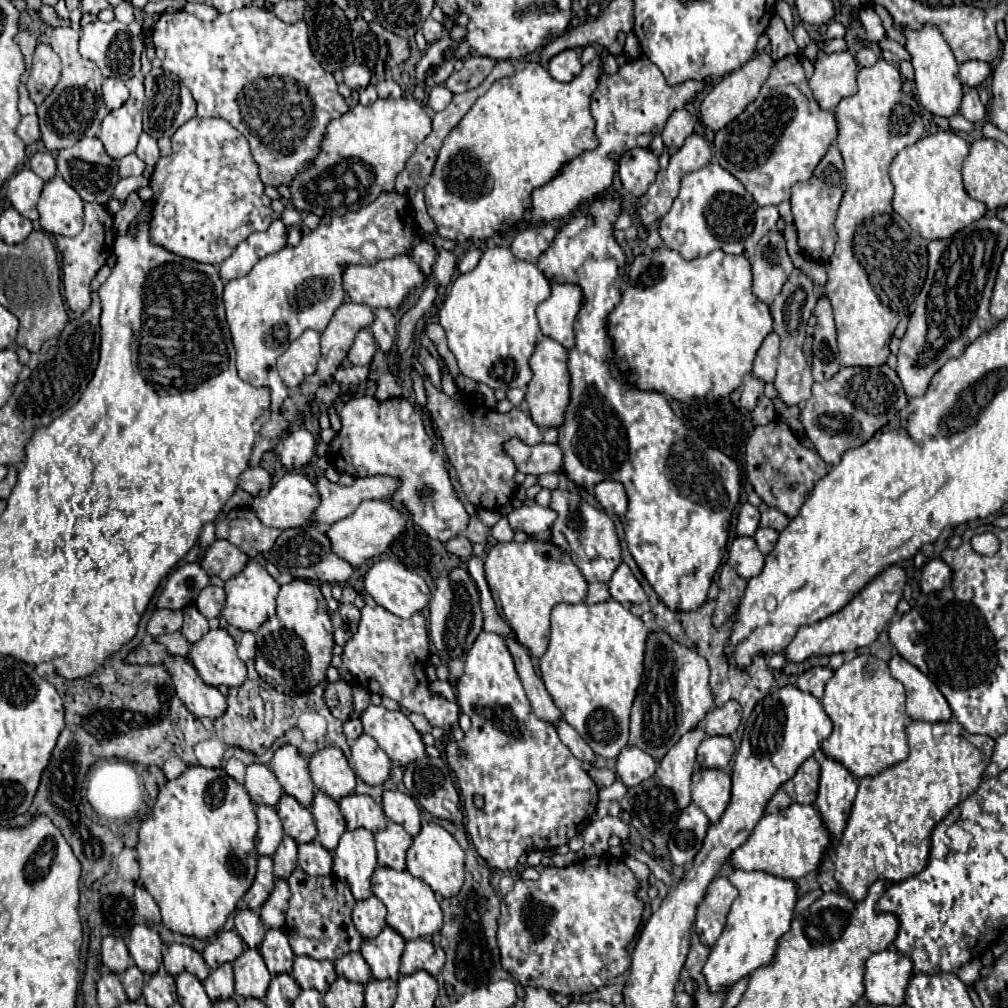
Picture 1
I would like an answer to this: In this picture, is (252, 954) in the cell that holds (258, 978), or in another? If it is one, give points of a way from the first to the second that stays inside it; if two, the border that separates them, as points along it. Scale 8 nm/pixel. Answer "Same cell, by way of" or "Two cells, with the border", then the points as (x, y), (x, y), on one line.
Same cell, by way of (257, 966)

